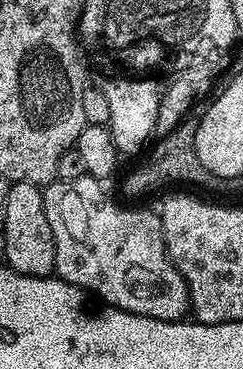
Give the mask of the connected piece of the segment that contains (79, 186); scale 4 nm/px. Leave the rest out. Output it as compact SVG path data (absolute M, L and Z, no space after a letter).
M82 175L73 181L64 179L52 181L42 188L43 200L45 201L45 217L49 217L49 229L53 229L53 241L55 242L55 271L58 278L64 279L75 287L80 287L82 291L90 293L96 300L102 301L108 307L119 307L123 311L128 311L134 315L148 315L154 319L174 319L176 321L184 318L183 314L188 314L191 305L191 294L187 288L187 283L183 279L183 274L179 272L171 263L167 256L167 249L163 246L163 226L158 214L152 211L134 211L131 207L118 207L109 196L103 192L104 184L98 179L91 178L90 175Z

